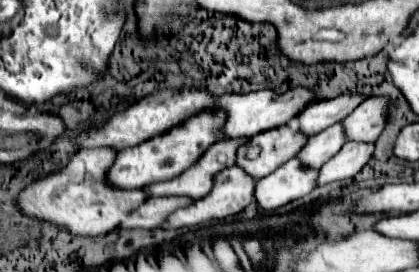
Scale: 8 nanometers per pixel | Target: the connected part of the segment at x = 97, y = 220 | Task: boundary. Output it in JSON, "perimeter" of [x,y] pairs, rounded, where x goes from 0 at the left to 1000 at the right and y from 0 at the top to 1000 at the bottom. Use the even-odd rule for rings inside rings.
{"perimeter":[[[258,540],[186,555],[167,577],[167,599],[153,621],[62,688],[43,717],[43,761],[72,798],[110,805],[177,864],[248,864],[277,842],[286,820],[296,820],[296,805],[305,805],[305,790],[325,761],[339,761],[339,746],[353,732],[339,688],[325,702],[296,702],[267,688],[253,665],[258,614],[267,614],[277,570],[282,555],[258,555]]]}

